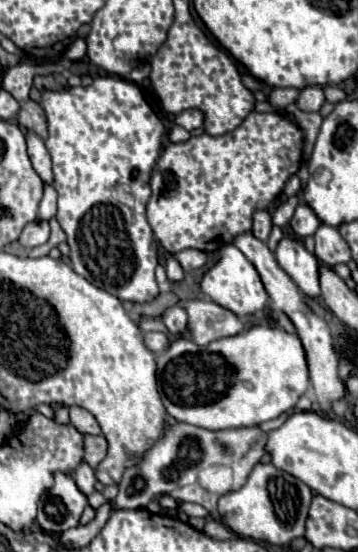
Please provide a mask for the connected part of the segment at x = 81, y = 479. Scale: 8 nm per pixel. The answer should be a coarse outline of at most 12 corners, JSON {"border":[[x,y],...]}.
{"border":[[87,463],[75,471],[75,481],[87,497],[95,491],[95,473]]}

